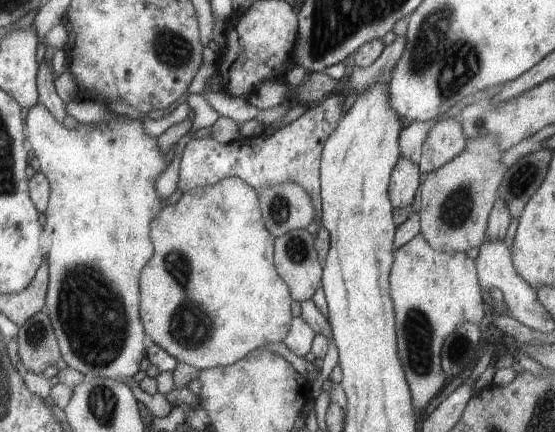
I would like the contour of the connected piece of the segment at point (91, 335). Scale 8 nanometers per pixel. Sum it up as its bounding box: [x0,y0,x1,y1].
[24,104,167,384]

